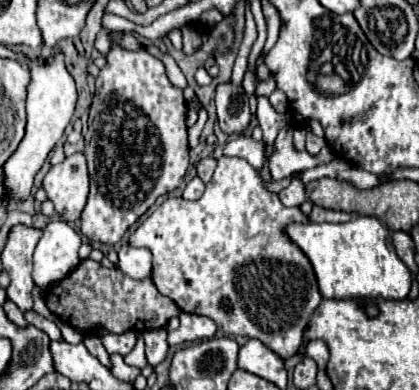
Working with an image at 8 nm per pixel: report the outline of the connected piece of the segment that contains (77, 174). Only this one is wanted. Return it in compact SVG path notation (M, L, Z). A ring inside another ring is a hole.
M82 152L66 156L62 164L52 166L42 182L56 212L66 222L78 220L88 198L88 170Z

